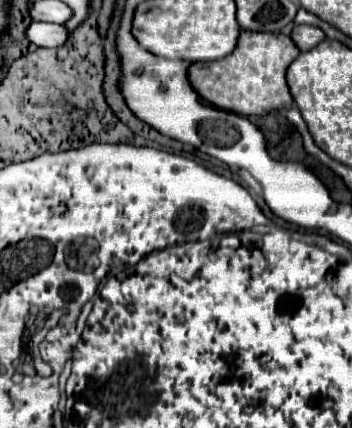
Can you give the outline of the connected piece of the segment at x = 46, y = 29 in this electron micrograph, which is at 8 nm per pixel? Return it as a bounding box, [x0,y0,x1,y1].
[24,22,68,48]

